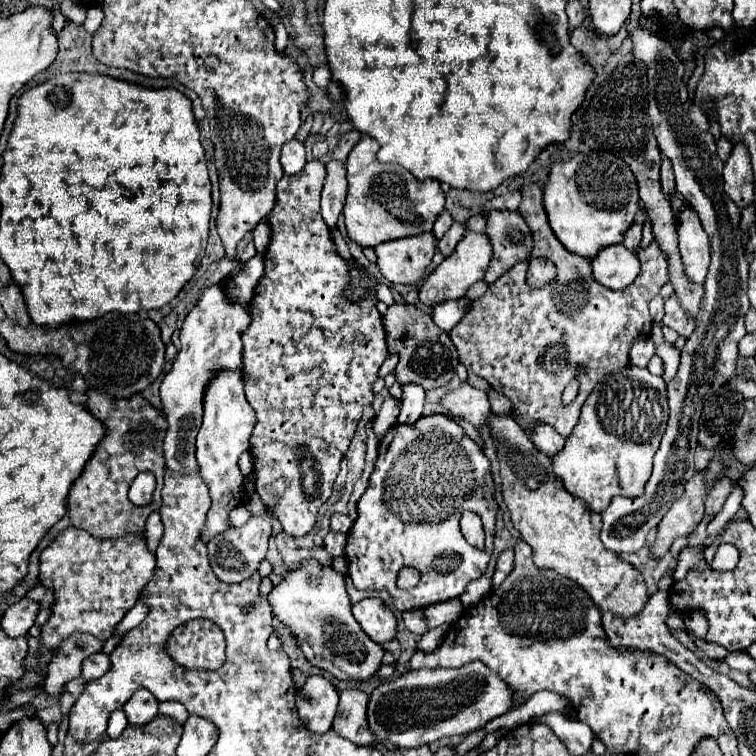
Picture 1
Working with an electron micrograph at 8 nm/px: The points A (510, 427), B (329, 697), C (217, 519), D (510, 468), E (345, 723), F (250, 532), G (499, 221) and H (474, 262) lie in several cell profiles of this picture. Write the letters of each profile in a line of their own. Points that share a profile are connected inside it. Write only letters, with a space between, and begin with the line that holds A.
A D
B
C
E
F
G
H

